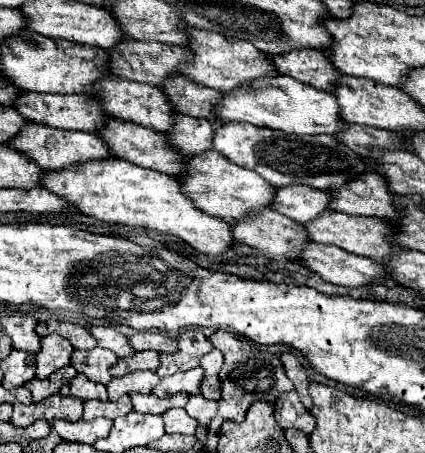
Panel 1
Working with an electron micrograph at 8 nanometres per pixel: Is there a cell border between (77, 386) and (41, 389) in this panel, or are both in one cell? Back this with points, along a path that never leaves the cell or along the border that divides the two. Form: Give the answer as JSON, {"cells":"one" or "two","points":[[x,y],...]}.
{"cells":"two","points":[[60,393],[60,389],[64,385],[66,385],[68,381],[71,381],[78,373]]}

